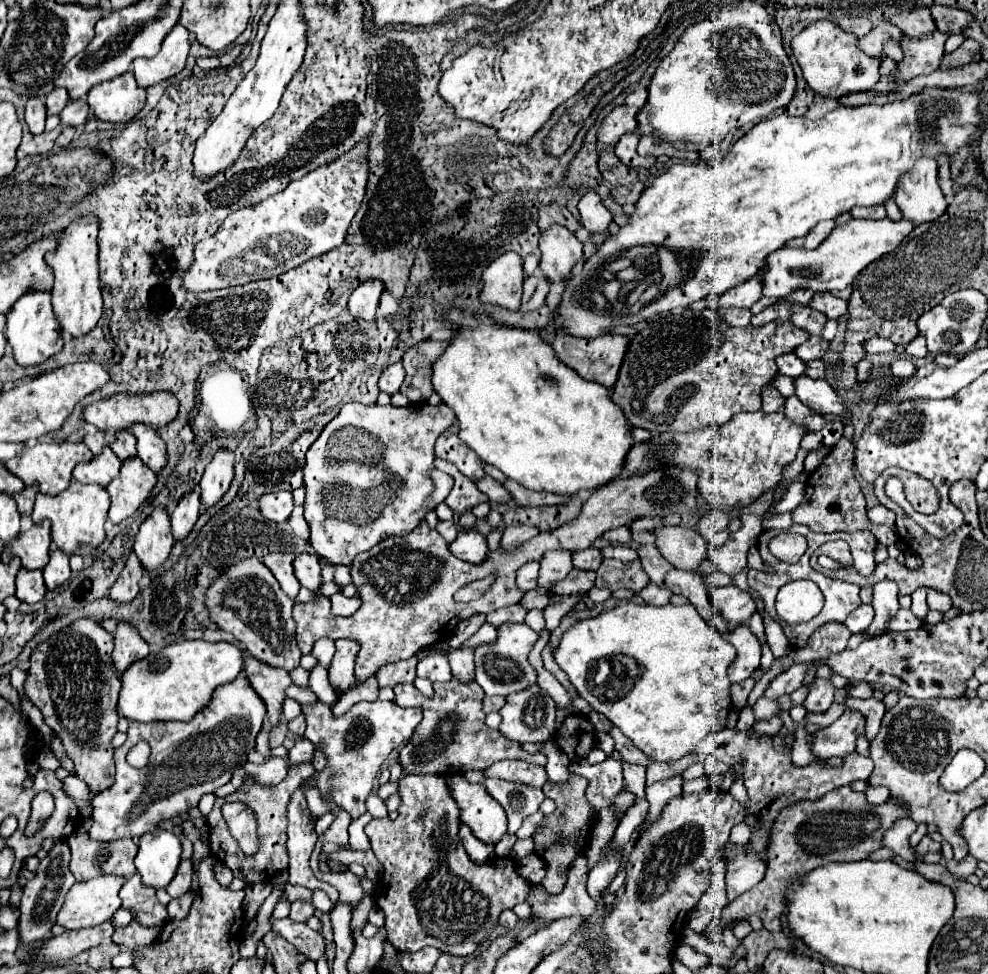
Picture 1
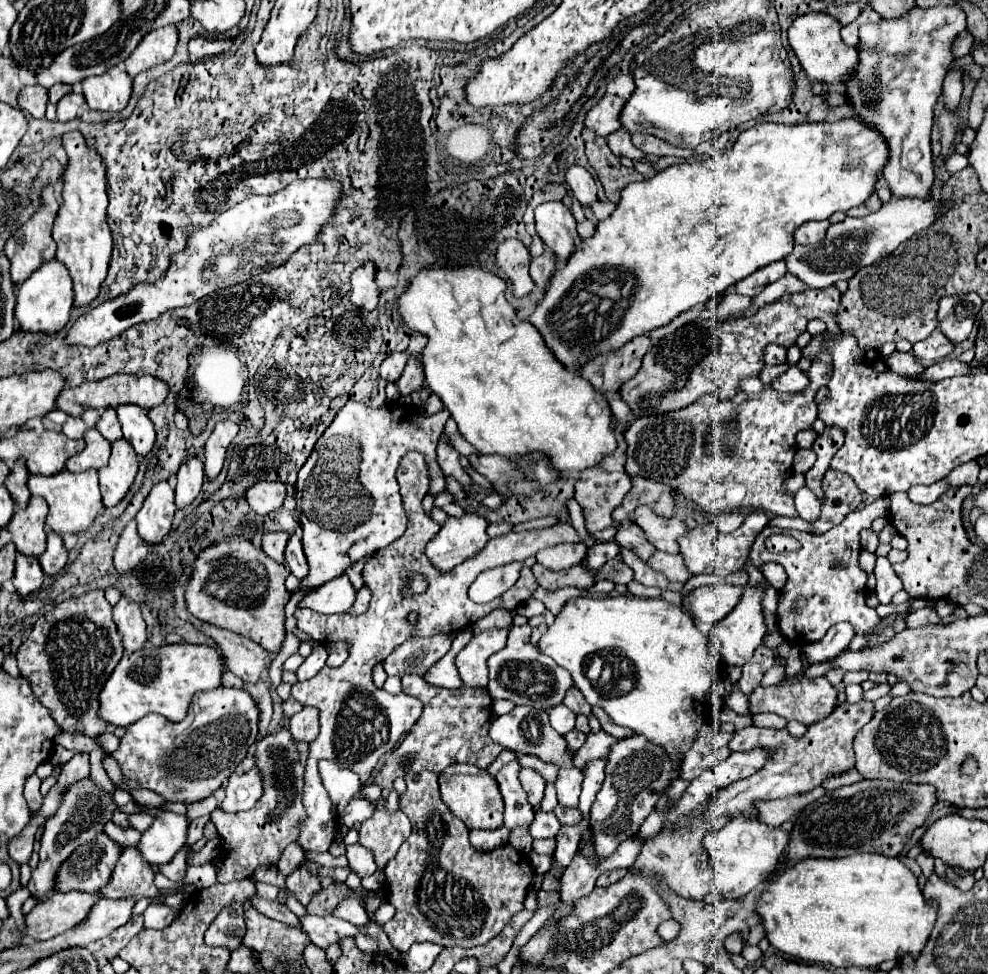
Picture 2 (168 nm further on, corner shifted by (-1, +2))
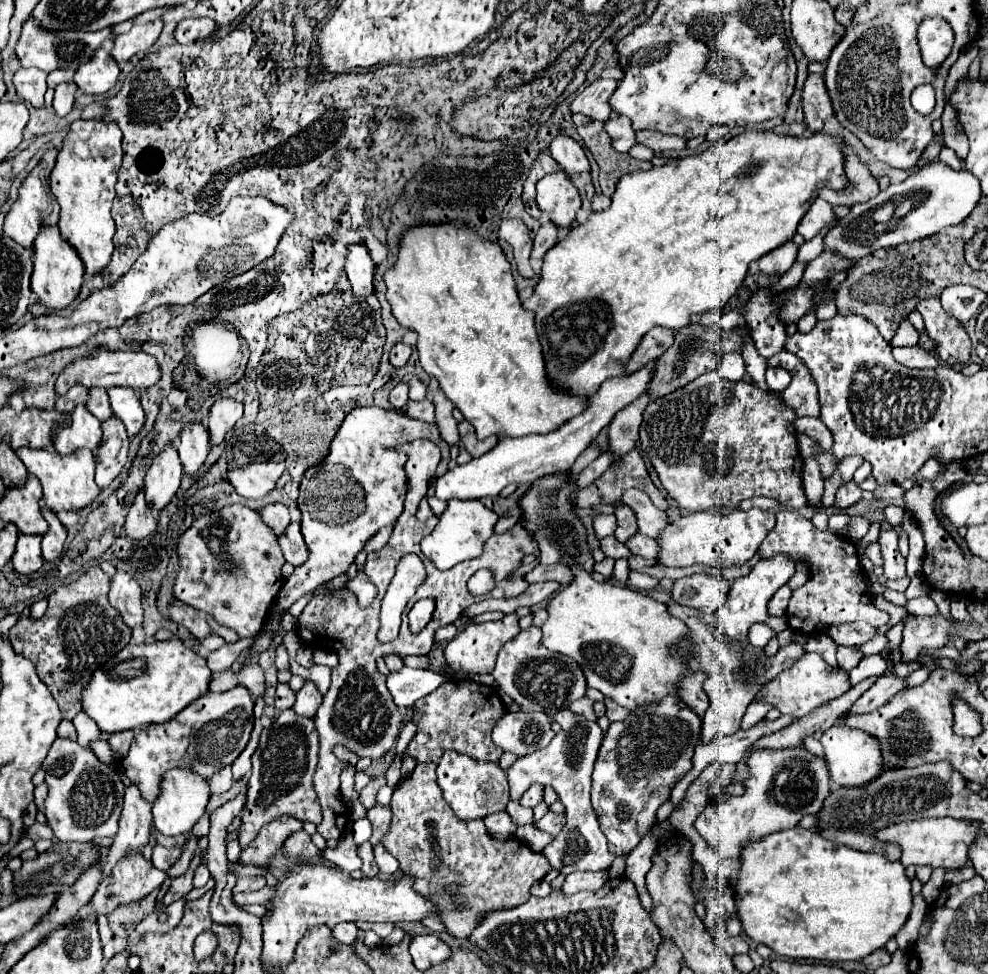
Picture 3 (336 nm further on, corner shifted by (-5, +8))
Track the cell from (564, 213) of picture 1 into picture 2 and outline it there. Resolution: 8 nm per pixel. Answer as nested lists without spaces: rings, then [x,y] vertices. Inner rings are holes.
[[[547,183],[543,189],[535,191],[533,193],[533,199],[529,201],[527,209],[525,209],[525,215],[523,215],[523,221],[529,225],[533,223],[533,209],[543,203],[543,201],[561,201],[565,197],[565,187],[561,183]]]

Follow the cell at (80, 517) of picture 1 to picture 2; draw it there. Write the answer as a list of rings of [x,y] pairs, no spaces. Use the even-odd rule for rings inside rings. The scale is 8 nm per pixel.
[[[67,469],[55,473],[55,475],[29,475],[27,487],[33,495],[39,495],[47,501],[49,505],[49,513],[47,513],[47,525],[55,531],[55,533],[79,533],[85,531],[93,519],[97,517],[97,513],[103,509],[101,503],[101,491],[97,487],[97,471],[95,469],[87,469],[81,473],[71,473]]]

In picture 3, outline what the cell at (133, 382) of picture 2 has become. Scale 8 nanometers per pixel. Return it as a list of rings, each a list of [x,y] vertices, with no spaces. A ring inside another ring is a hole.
[[[97,349],[95,355],[89,355],[85,359],[77,359],[73,365],[69,365],[57,379],[55,385],[55,393],[57,395],[65,395],[67,389],[71,385],[83,385],[87,389],[91,387],[103,387],[103,389],[111,389],[111,387],[133,387],[133,389],[147,389],[149,385],[155,385],[161,379],[161,369],[157,365],[157,361],[151,355],[145,353],[133,353],[133,351],[105,351],[105,349]]]

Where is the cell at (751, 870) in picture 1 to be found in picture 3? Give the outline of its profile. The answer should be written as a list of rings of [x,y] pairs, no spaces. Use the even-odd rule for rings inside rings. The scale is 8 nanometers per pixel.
[[[803,745],[793,747],[793,749],[781,749],[781,751],[755,751],[753,757],[749,759],[749,771],[751,771],[751,777],[743,783],[747,787],[745,795],[729,797],[723,803],[719,803],[719,801],[709,803],[707,809],[695,821],[695,829],[703,835],[703,839],[711,845],[711,849],[719,857],[717,885],[719,885],[727,903],[735,901],[733,893],[737,889],[741,853],[743,853],[745,845],[749,845],[751,841],[761,841],[761,837],[767,837],[769,833],[793,829],[805,813],[817,813],[821,809],[825,797],[829,795],[829,771],[825,767],[825,759],[815,757]]]

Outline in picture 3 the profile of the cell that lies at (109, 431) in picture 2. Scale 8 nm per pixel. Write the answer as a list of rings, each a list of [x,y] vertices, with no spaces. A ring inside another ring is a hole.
[[[93,387],[89,389],[89,403],[87,403],[87,409],[99,419],[99,421],[107,421],[109,417],[113,417],[113,411],[111,411],[111,405],[109,405],[109,395],[105,389],[99,389],[99,387]]]

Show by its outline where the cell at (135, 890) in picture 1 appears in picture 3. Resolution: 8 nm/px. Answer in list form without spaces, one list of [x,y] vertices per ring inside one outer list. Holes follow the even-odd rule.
[[[129,785],[125,789],[123,813],[119,819],[119,831],[115,835],[115,843],[109,847],[109,855],[105,857],[105,877],[113,871],[113,865],[127,857],[131,851],[143,851],[149,843],[149,827],[151,827],[151,803],[143,801],[139,789]]]

